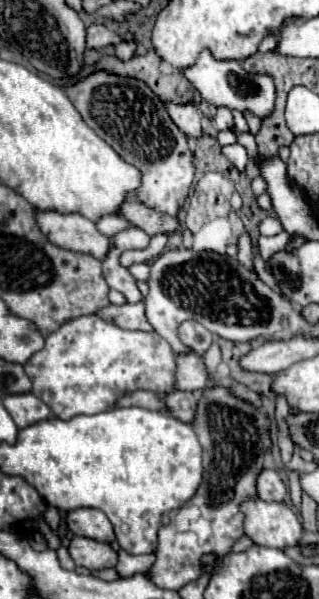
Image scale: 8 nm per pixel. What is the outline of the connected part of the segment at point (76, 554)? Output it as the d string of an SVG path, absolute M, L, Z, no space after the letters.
M83 536L71 540L69 554L77 566L85 566L87 570L103 570L117 564L117 552L109 544Z

